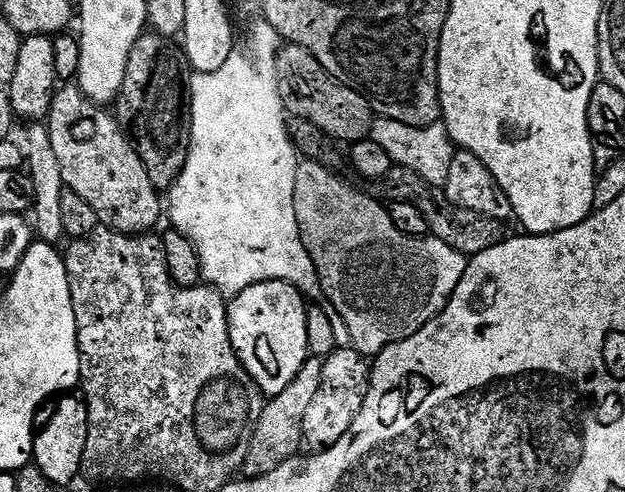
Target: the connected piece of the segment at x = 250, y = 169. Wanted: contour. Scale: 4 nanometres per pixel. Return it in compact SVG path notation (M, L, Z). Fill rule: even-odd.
M258 19L251 27L246 41L229 53L227 62L214 72L195 73L189 76L190 83L190 154L186 160L184 171L176 179L176 183L168 190L168 221L179 233L183 233L186 238L194 244L200 255L200 267L202 268L202 280L210 288L221 293L223 297L229 299L240 295L248 287L256 283L265 281L287 281L292 287L296 287L306 298L307 302L318 303L323 300L323 294L320 283L320 275L317 274L316 264L312 263L312 255L302 242L300 227L296 223L295 207L295 187L296 171L298 170L300 159L297 152L297 146L294 144L289 126L286 127L288 119L287 111L279 91L279 80L276 76L276 59L282 46L282 40L275 28L267 21Z

